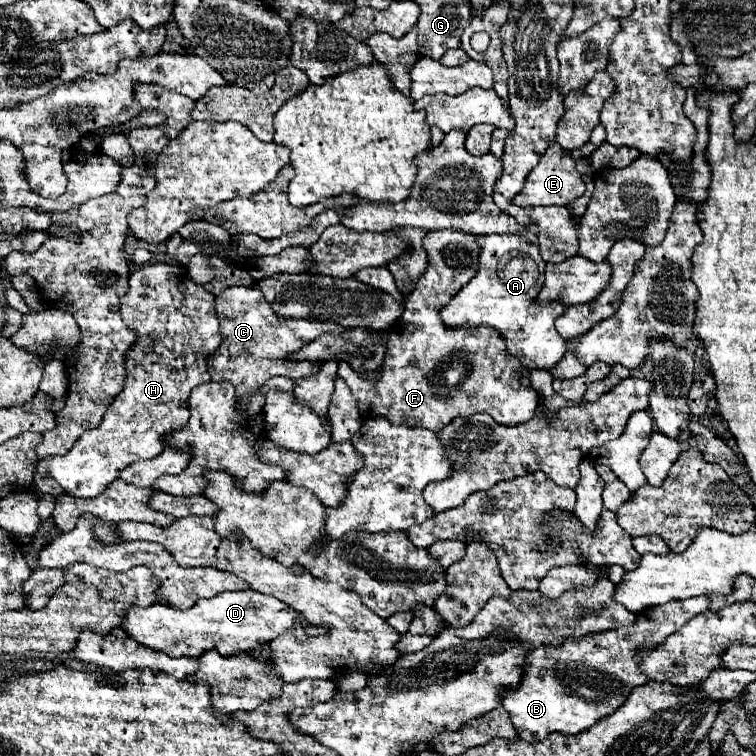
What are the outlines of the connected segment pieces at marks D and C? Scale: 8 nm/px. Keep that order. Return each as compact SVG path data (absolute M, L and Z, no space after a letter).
M244 590L244 592L222 592L210 600L198 600L198 604L192 606L190 610L178 610L162 604L152 604L148 608L134 606L124 616L122 628L134 640L146 644L152 650L166 652L168 656L174 658L180 656L198 658L202 656L202 652L208 650L218 650L222 656L236 656L254 650L262 644L272 642L276 636L286 634L296 624L300 624L306 630L306 636L320 636L330 630L328 624L314 626L306 622L296 610L276 600L274 596L266 596L254 590Z
M234 286L227 288L216 296L216 314L220 320L222 342L216 348L214 356L210 356L210 376L214 382L230 382L236 388L236 396L242 398L246 394L254 394L262 384L274 376L288 378L306 378L318 372L322 362L294 362L288 356L298 352L302 346L310 344L324 332L342 334L348 328L340 324L308 320L308 318L282 318L278 316L260 290L256 288Z

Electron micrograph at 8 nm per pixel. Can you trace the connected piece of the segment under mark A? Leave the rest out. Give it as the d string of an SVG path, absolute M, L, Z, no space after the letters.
M490 234L482 236L482 256L478 274L450 300L442 310L444 324L456 326L494 326L506 340L508 352L526 368L554 368L566 354L566 342L558 334L554 320L568 308L560 300L538 302L544 284L546 262L538 252L538 236L522 234Z

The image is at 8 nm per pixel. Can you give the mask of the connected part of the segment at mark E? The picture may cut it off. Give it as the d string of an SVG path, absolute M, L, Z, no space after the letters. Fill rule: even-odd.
M552 144L540 158L538 166L528 174L522 192L514 198L514 204L518 206L568 206L572 200L582 196L584 190L586 190L586 184L582 182L582 176L574 168L574 160L570 152L562 150L558 144Z

